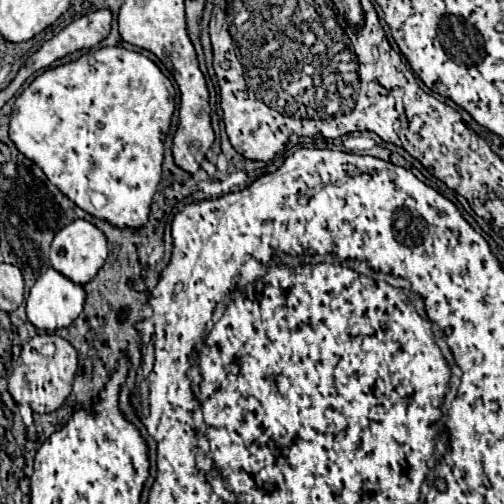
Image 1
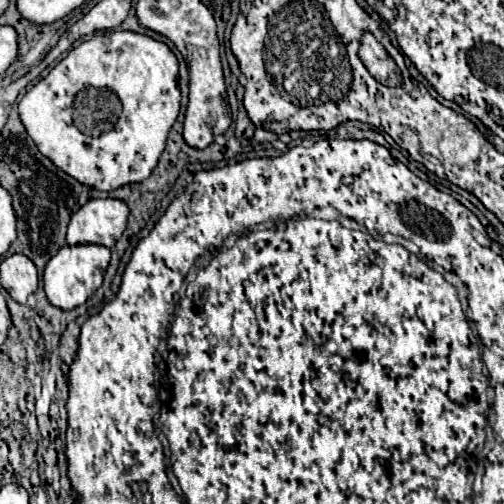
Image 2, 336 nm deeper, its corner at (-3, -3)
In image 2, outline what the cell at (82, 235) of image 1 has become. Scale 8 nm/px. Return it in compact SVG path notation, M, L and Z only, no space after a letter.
M104 198L88 200L70 220L68 244L100 244L112 248L124 234L128 222L128 206L122 200Z

